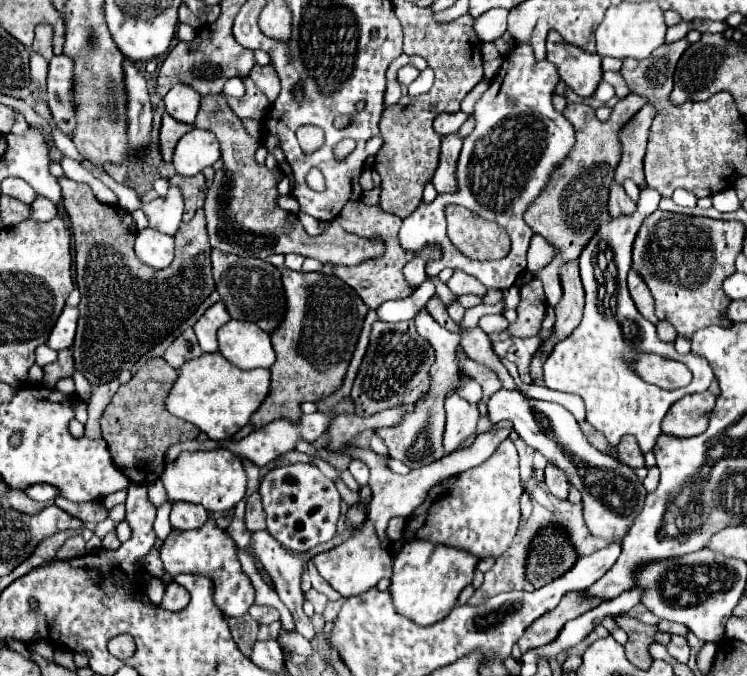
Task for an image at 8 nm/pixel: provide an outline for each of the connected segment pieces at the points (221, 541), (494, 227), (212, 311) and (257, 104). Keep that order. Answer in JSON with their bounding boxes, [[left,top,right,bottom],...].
[[161,518,255,616],[447,206,511,260],[195,302,231,352],[222,76,269,120]]

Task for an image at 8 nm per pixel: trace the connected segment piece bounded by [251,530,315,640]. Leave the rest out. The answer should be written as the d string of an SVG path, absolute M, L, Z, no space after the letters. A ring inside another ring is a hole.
M267 530L263 532L255 532L251 534L251 550L253 554L259 558L259 562L263 564L263 568L271 574L271 578L275 578L275 584L277 584L277 594L281 598L281 602L291 610L293 618L295 618L295 626L297 626L297 632L303 634L307 640L313 640L315 636L315 630L313 630L313 624L311 624L311 618L303 612L303 590L301 590L301 576L303 572L307 570L307 564L309 560L315 556L313 550L305 552L305 554L293 554L289 550L285 550L271 534L267 534Z

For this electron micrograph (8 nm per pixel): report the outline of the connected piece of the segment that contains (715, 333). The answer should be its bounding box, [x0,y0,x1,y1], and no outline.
[691,326,725,368]

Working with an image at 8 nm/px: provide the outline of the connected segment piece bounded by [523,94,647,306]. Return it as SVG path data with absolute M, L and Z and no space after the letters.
M629 94L627 98L619 100L609 116L607 122L597 120L595 110L587 104L567 104L563 116L569 118L569 122L575 128L575 146L567 154L567 158L555 168L551 174L547 186L541 190L541 194L527 206L527 212L523 214L523 220L535 234L541 234L547 242L551 242L559 254L557 258L533 274L533 278L541 280L545 298L549 306L555 306L561 300L561 280L559 280L559 268L567 260L579 258L585 244L591 240L591 236L597 232L599 224L609 220L607 212L607 192L613 182L615 166L621 158L621 142L619 142L619 130L631 120L643 106L647 104L647 98Z

